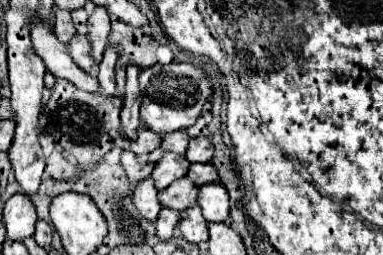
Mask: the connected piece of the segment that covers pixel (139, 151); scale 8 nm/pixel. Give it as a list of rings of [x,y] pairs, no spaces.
[[[56,79],[56,83],[50,89],[50,99],[44,105],[42,115],[48,121],[46,133],[54,139],[56,147],[60,147],[62,151],[68,151],[80,167],[90,169],[98,165],[98,161],[114,147],[132,149],[136,155],[148,155],[162,141],[160,135],[152,133],[144,125],[140,125],[138,129],[138,139],[128,141],[120,133],[120,109],[122,109],[122,99],[108,97],[102,93],[86,93],[86,91],[80,91],[76,85],[72,85],[70,81]]]

